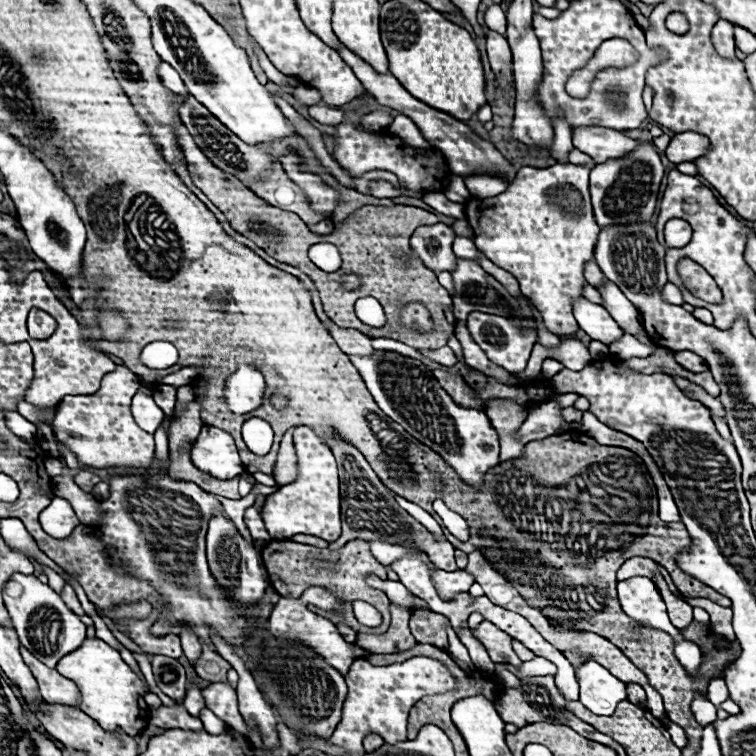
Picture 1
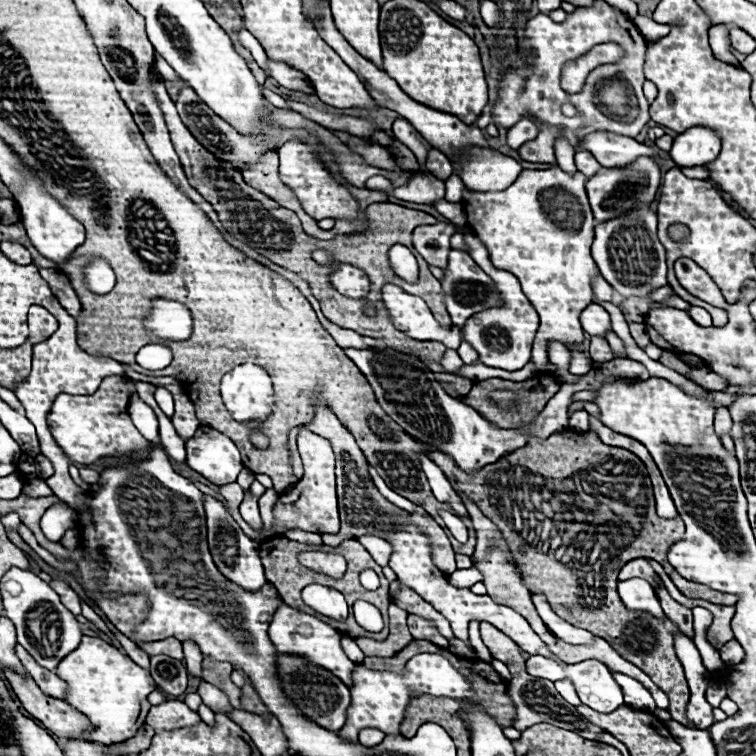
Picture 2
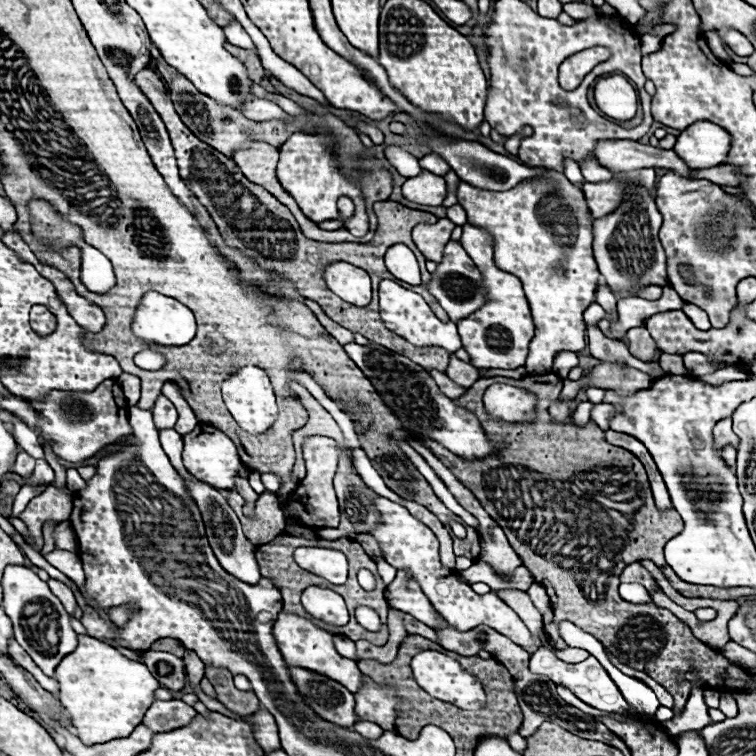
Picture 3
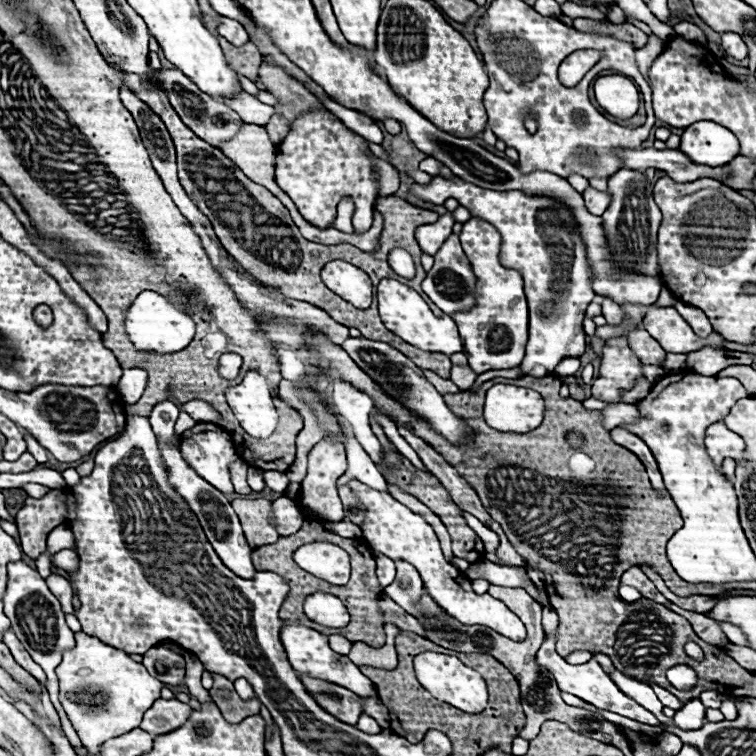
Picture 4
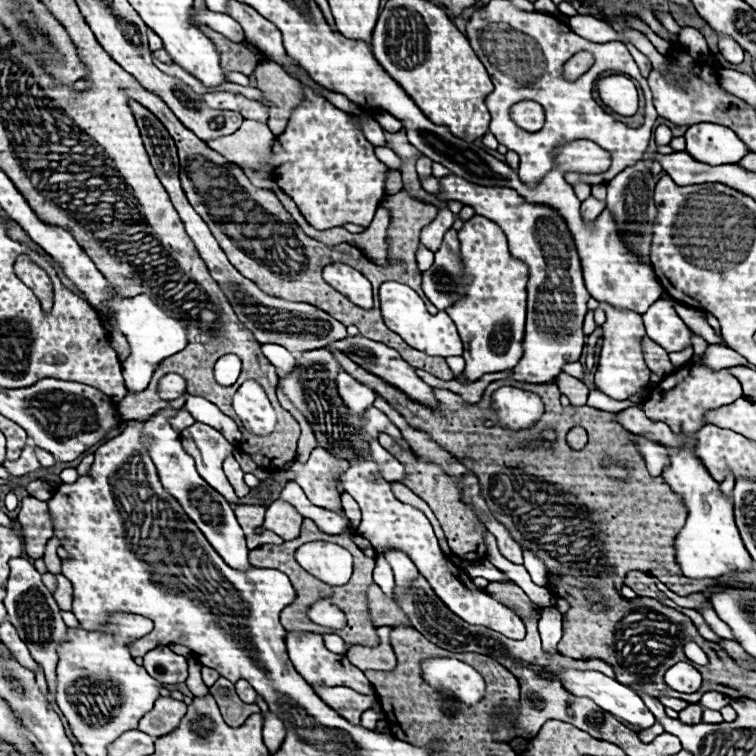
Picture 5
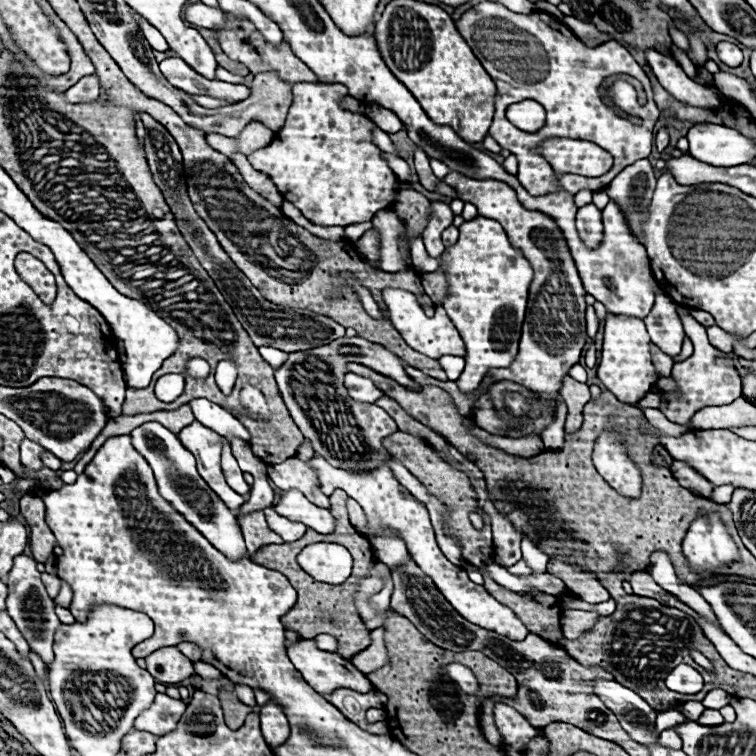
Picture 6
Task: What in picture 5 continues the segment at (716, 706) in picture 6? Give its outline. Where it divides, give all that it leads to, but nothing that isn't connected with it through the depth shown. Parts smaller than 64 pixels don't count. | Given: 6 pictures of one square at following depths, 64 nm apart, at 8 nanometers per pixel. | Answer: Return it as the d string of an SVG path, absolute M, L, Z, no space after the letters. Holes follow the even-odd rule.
M706 692L704 696L702 696L702 700L700 700L700 704L704 706L704 708L712 708L712 710L720 710L724 704L730 704L730 696L726 696L726 694L722 694L722 692Z

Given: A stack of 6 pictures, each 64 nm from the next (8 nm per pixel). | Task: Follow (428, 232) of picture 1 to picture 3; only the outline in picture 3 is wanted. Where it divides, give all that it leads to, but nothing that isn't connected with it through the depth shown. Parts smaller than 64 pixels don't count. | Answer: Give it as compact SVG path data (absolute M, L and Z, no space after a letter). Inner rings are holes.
M440 218L436 224L418 224L414 228L414 242L420 248L420 252L434 262L442 260L444 246L450 240L450 232L454 230L456 224L452 224L448 218Z

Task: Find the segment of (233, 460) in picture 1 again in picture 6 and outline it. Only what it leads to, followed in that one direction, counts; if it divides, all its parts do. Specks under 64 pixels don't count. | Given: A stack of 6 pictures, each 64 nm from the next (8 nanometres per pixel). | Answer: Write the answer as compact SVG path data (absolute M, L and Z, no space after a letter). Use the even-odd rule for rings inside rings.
M192 422L190 426L182 428L178 432L180 442L190 450L198 462L198 472L206 480L206 484L226 502L230 510L238 510L244 504L244 498L236 494L224 480L222 470L220 470L220 434L214 434L210 428L202 426L200 422Z

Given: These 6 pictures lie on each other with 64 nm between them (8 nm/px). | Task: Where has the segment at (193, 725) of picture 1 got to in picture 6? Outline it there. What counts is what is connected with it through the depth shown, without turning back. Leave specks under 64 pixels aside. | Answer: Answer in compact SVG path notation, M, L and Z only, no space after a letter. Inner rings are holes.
M156 694L154 704L136 718L134 730L150 730L150 734L154 736L168 734L170 730L174 730L184 710L186 704L182 700L174 700L166 694Z

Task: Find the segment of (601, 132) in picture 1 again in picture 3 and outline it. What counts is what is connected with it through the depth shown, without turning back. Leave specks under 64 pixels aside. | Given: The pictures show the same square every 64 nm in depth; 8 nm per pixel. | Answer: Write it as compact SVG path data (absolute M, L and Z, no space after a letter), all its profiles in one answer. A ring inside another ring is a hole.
M606 140L600 142L596 148L596 156L600 158L602 166L608 166L612 172L634 172L642 166L654 166L654 168L666 168L674 170L676 174L690 176L694 168L686 166L674 150L644 146L640 142L628 142L628 140Z

